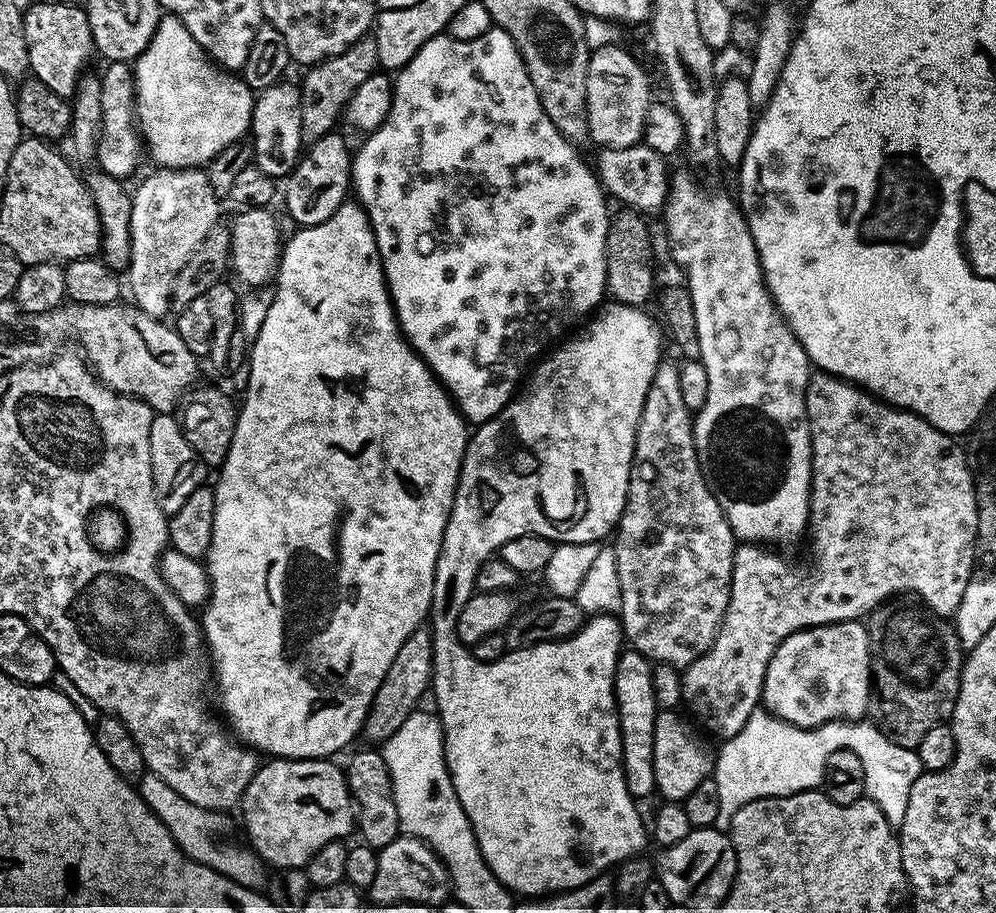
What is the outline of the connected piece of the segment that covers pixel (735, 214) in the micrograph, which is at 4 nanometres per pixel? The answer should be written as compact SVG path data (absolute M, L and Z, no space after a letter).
M688 172L671 173L662 219L668 240L672 243L672 256L684 271L683 279L694 302L699 363L708 376L704 407L695 413L692 426L696 457L737 541L763 542L788 548L805 539L808 530L812 431L808 425L804 391L808 385L810 361L768 293L754 238L737 201L733 197L731 200L724 192L703 188L691 176L693 173Z

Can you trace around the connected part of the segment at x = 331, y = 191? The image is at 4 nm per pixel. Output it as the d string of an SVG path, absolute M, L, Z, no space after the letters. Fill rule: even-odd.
M339 131L327 132L318 142L307 145L303 149L296 169L286 177L282 184L282 200L293 225L309 228L315 224L326 222L338 206L349 199L352 188L353 149L339 136Z

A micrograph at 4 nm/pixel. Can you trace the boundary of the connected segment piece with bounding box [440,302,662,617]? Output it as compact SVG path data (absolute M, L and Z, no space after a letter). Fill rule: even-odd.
M615 302L609 303L609 305L605 312L597 311L587 321L589 324L581 330L580 337L577 340L565 339L563 341L565 344L557 352L549 351L531 369L530 379L527 381L527 384L529 383L528 389L526 389L526 384L526 387L523 389L523 392L525 391L524 397L521 400L519 398L509 400L508 404L499 414L494 418L490 418L485 424L479 425L471 433L468 449L464 451L464 463L460 465L460 481L456 487L456 497L452 499L452 509L448 515L446 530L442 534L442 546L440 547L444 552L444 557L442 557L444 559L444 569L442 569L444 614L451 614L451 616L455 617L459 613L460 609L464 607L466 593L470 594L475 591L477 574L478 570L481 569L482 562L491 559L504 543L524 535L536 535L553 541L556 544L581 544L582 542L595 544L603 541L603 536L607 532L609 535L616 525L619 524L620 516L624 512L624 503L628 497L628 483L632 473L632 455L636 449L636 427L640 421L642 406L646 402L646 394L654 382L654 374L662 363L662 356L660 356L662 328L655 319L652 321L644 313L645 309L643 307L635 304L617 304ZM463 572L465 592L460 589L460 584L456 581Z

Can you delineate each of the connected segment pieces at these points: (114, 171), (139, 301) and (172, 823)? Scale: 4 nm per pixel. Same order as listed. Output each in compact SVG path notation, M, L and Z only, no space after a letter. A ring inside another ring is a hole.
M112 62L107 65L104 76L99 77L102 86L102 124L100 126L100 140L96 143L95 163L98 168L108 175L125 178L140 164L142 160L142 137L138 131L134 115L134 97L136 86L134 72L127 63Z
M157 167L131 193L132 213L129 224L129 260L126 267L126 288L132 291L131 299L135 307L141 308L155 320L164 320L172 305L172 287L178 270L190 262L194 250L202 246L206 234L221 223L221 201L214 194L208 181L207 171L200 168L161 168Z
M149 772L139 777L138 791L143 801L150 806L151 812L170 830L171 837L174 838L175 844L184 852L184 855L199 864L218 870L223 876L230 877L234 882L248 889L259 891L265 887L268 872L263 861L249 849L244 850L234 844L219 841L222 832L228 826L229 815L227 813L211 811L209 808L187 802L186 798L182 798L180 794L171 790L162 778Z

